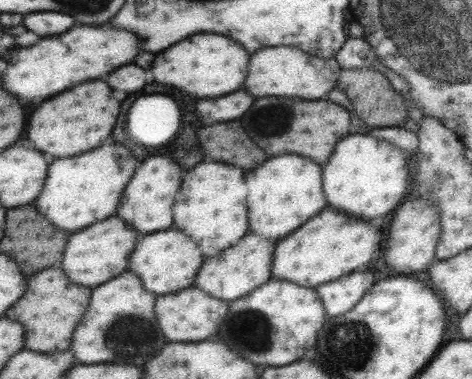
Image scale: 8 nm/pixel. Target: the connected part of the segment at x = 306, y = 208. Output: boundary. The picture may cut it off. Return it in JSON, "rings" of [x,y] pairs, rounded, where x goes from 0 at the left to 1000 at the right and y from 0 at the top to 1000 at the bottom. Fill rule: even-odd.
{"rings":[[[589,409],[564,420],[538,451],[517,456],[517,488],[521,488],[517,536],[525,557],[521,567],[525,567],[530,615],[547,615],[568,631],[597,631],[691,544],[693,530],[678,467],[682,443],[661,420],[636,409]],[[538,509],[542,520],[572,530],[542,530]]]}

